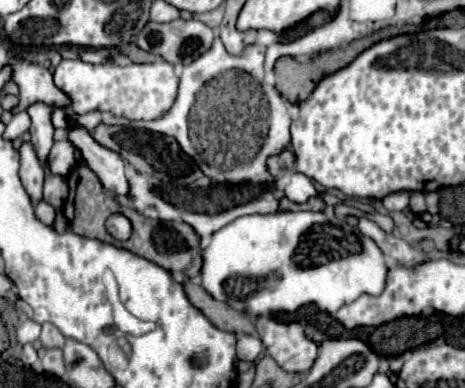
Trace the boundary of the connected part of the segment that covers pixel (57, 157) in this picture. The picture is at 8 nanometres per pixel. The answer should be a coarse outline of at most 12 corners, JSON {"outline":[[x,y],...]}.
{"outline":[[57,141],[49,153],[49,167],[69,175],[77,167],[75,145]]}

